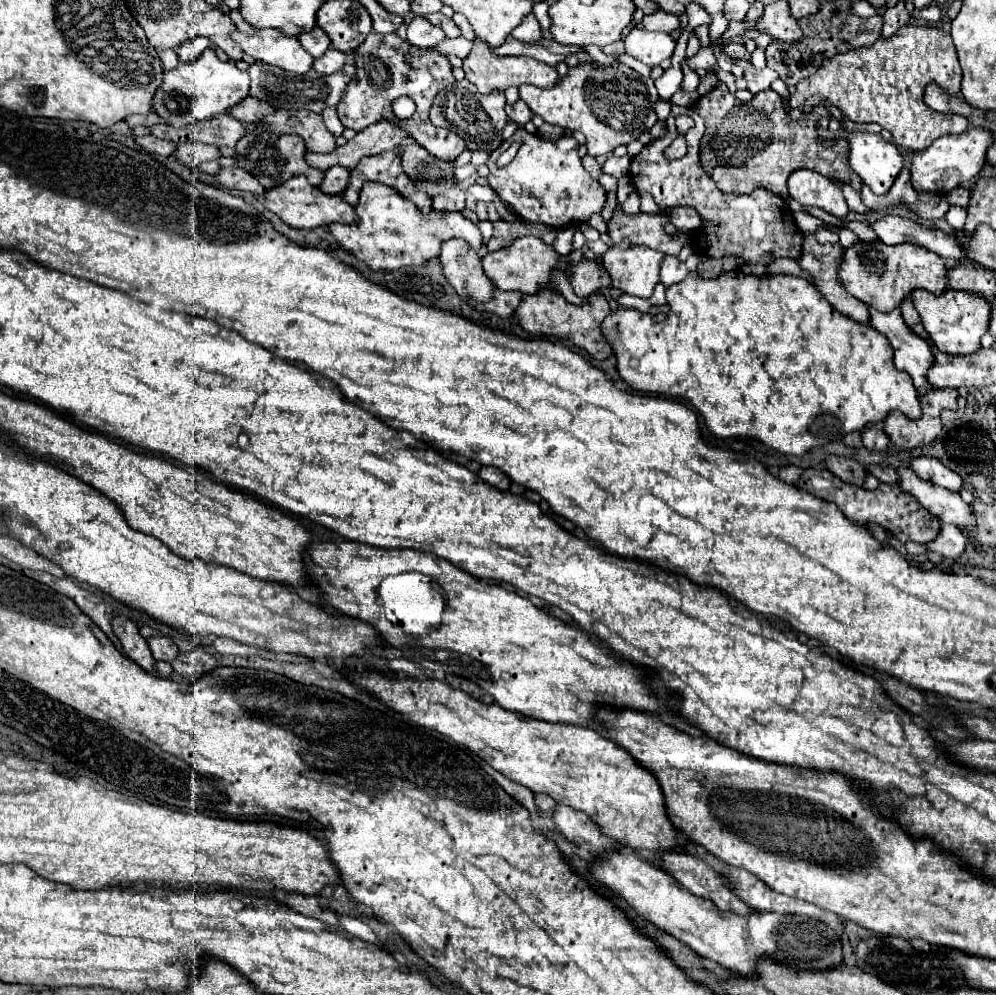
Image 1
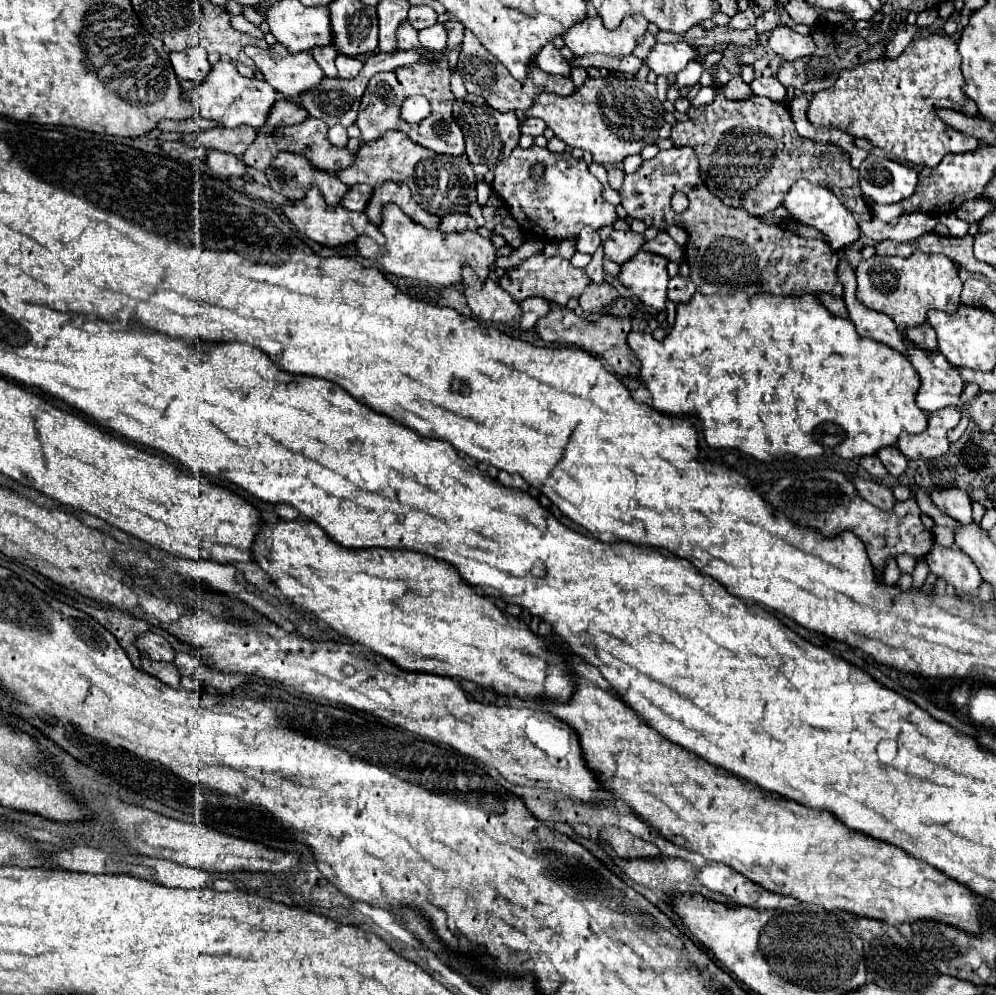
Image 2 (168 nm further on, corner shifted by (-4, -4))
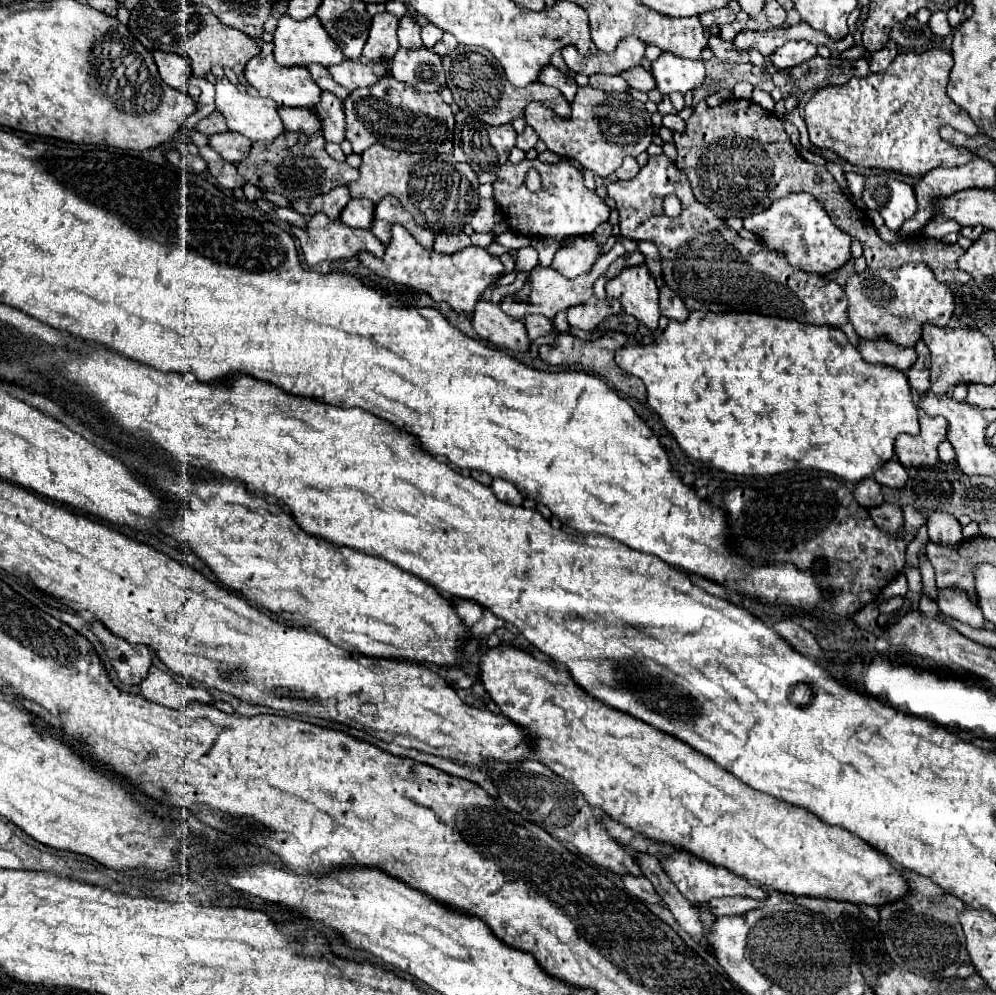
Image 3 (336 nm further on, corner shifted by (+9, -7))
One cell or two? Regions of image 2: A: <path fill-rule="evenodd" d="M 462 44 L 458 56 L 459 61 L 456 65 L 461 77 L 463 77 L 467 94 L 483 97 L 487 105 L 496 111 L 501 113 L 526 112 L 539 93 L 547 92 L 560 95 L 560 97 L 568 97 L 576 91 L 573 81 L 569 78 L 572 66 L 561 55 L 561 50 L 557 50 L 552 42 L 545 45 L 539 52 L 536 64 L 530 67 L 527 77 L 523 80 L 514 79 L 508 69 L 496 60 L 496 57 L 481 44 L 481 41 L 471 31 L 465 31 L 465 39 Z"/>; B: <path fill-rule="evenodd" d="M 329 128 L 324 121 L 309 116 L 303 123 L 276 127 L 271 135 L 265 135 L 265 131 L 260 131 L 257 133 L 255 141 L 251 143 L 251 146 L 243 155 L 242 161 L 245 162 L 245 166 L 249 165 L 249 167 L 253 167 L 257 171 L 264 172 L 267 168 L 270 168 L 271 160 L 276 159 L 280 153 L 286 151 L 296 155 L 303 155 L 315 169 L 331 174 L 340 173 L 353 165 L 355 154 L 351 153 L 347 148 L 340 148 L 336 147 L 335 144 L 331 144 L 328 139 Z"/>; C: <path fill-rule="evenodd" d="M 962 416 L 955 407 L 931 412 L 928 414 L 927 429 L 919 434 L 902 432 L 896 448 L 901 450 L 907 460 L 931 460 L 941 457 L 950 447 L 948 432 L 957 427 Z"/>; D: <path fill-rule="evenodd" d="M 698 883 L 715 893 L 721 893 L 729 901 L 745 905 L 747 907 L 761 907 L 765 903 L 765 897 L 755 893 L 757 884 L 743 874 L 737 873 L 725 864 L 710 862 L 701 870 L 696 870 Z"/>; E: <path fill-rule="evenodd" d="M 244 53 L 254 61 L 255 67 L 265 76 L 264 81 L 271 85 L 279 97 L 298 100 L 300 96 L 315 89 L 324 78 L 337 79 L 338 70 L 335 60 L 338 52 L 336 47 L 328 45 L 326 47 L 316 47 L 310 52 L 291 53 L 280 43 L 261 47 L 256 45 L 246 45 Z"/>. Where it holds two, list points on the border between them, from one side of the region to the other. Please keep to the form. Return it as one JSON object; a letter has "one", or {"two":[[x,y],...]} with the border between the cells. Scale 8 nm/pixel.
{"A":{"two":[[535,64],[545,71],[568,77]]},"B":"one","C":"one","D":"one","E":{"two":[[310,52],[310,55],[326,77]]}}

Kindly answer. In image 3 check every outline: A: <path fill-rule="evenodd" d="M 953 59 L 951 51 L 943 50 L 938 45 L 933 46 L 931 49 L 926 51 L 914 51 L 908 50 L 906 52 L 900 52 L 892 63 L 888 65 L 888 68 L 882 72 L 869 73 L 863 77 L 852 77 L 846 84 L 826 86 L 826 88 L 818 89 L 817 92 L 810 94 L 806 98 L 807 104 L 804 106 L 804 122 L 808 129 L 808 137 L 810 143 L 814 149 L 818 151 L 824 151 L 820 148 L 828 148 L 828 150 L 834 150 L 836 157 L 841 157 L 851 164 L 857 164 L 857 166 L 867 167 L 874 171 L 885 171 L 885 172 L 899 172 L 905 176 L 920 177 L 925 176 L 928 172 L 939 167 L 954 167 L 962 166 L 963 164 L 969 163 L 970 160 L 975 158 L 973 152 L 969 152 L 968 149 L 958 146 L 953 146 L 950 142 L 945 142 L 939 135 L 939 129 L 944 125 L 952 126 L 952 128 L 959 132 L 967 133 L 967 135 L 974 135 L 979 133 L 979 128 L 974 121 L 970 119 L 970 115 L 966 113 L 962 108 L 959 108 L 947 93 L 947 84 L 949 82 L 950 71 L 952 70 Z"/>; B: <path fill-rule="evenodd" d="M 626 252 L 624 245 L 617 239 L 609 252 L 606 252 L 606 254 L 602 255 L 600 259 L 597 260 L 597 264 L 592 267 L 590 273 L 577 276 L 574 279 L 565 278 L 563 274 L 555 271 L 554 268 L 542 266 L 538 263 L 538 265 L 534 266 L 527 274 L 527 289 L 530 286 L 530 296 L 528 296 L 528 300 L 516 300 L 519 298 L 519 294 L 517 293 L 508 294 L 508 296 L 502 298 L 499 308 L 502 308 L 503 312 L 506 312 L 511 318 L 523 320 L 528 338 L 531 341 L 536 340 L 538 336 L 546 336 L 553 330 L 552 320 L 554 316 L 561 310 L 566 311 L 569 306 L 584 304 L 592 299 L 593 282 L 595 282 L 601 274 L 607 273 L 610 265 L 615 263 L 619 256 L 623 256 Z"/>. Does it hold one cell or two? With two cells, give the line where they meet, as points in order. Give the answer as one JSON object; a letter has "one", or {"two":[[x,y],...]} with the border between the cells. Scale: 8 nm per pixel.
{"A":"one","B":{"two":[[523,319],[529,313],[536,313],[547,317],[551,321]]}}

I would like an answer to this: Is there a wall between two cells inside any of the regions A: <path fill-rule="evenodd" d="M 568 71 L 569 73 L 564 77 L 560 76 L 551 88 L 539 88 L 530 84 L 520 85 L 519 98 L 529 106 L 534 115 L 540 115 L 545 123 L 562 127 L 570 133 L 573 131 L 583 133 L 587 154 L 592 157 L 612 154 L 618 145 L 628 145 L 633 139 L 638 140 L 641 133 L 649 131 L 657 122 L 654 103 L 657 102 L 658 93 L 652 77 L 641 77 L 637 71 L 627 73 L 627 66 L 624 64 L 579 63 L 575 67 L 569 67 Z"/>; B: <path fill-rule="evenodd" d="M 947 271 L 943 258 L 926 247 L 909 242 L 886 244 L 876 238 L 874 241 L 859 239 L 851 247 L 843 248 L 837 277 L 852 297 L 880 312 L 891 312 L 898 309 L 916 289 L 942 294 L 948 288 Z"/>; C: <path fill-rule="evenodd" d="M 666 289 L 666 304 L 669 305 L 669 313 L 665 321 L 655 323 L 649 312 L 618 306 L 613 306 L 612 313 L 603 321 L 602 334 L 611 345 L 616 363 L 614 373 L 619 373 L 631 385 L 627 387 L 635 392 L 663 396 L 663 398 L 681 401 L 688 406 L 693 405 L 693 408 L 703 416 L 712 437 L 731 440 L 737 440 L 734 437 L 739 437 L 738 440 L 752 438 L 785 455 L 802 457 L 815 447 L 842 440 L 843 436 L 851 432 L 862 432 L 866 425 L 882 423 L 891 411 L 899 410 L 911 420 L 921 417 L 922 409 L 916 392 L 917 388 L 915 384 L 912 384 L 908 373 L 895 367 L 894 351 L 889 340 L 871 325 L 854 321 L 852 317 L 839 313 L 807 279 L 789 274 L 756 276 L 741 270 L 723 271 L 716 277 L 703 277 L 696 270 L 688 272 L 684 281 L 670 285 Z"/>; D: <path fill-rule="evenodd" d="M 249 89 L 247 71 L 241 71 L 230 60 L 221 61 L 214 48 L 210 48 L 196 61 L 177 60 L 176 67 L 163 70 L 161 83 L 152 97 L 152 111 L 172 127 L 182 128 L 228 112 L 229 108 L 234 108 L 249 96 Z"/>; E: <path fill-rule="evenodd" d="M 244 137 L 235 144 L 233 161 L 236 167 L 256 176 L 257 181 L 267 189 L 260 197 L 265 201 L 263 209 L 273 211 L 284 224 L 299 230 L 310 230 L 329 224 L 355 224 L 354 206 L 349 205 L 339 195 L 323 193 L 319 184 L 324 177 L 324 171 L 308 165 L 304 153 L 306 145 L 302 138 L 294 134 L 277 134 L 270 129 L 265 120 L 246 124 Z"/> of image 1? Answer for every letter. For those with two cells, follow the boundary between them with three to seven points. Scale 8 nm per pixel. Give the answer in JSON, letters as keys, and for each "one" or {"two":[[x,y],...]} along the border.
{"A":"one","B":"one","C":"one","D":"one","E":{"two":[[317,186],[312,184],[303,175],[295,175],[267,189]]}}

